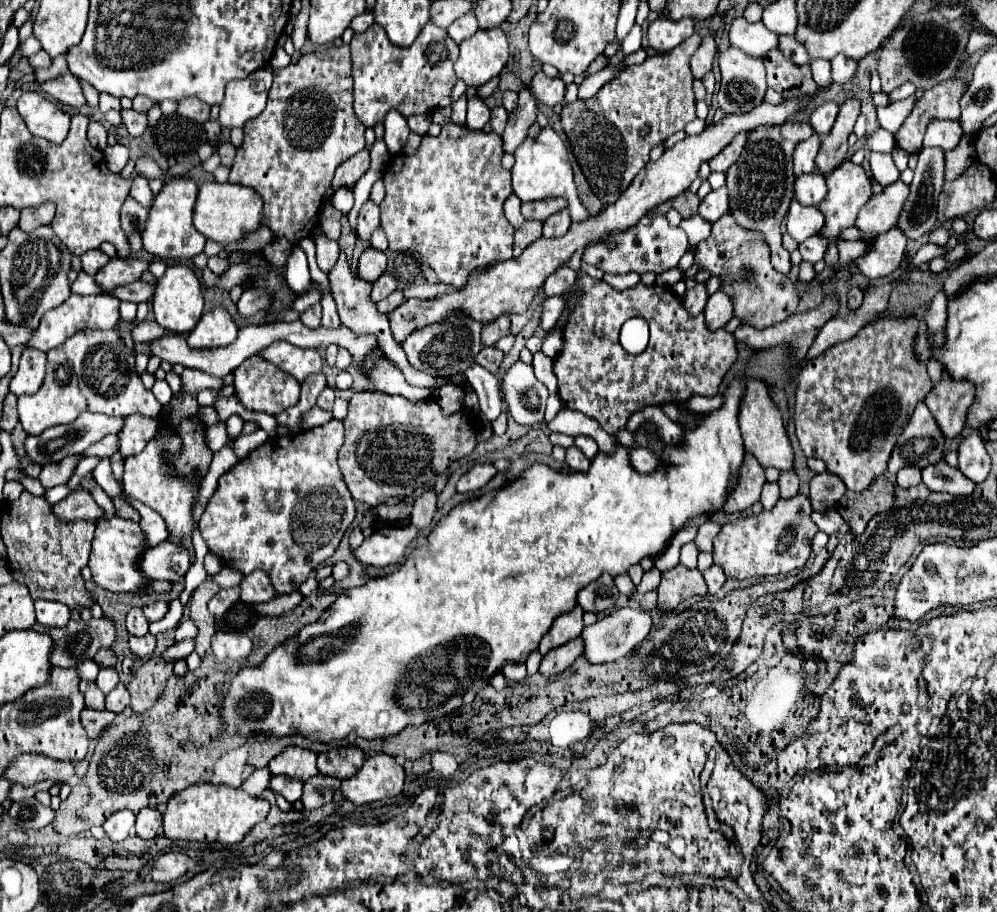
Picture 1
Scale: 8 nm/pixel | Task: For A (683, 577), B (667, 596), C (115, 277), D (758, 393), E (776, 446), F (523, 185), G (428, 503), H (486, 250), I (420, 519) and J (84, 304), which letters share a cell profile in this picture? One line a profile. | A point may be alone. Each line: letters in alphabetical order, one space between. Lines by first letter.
A B
C
D E
F
G I
H
J

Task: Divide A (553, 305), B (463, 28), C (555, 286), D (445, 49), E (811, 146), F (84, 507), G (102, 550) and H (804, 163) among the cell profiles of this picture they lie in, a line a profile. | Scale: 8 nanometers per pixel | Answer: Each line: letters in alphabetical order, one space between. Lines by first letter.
A
B
C
D
E H
F
G

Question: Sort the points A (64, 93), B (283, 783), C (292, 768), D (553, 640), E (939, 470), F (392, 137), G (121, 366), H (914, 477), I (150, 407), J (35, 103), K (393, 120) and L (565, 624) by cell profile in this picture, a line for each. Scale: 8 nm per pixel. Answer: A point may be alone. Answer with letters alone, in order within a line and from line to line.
A
B
C
D L
E
F K
G I
H
J

